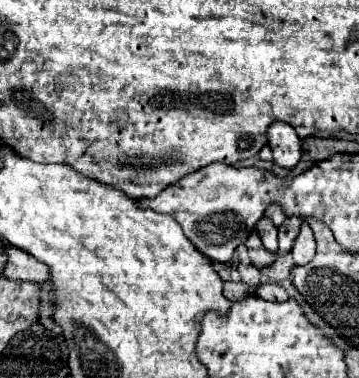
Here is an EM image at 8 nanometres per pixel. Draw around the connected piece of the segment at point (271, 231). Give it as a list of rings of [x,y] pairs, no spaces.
[[[260,219],[256,229],[260,231],[260,239],[262,245],[270,251],[270,253],[278,253],[278,229],[268,221],[268,219]]]

